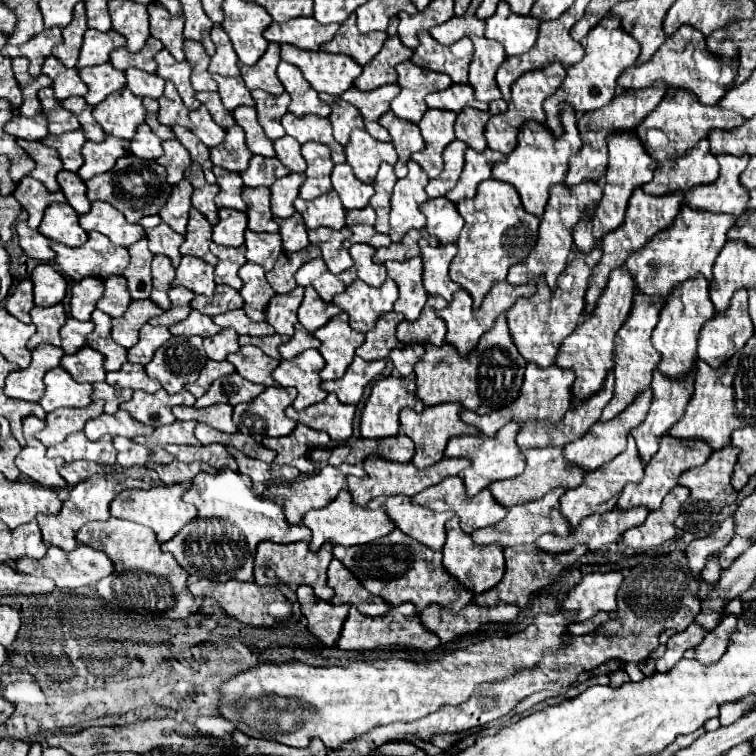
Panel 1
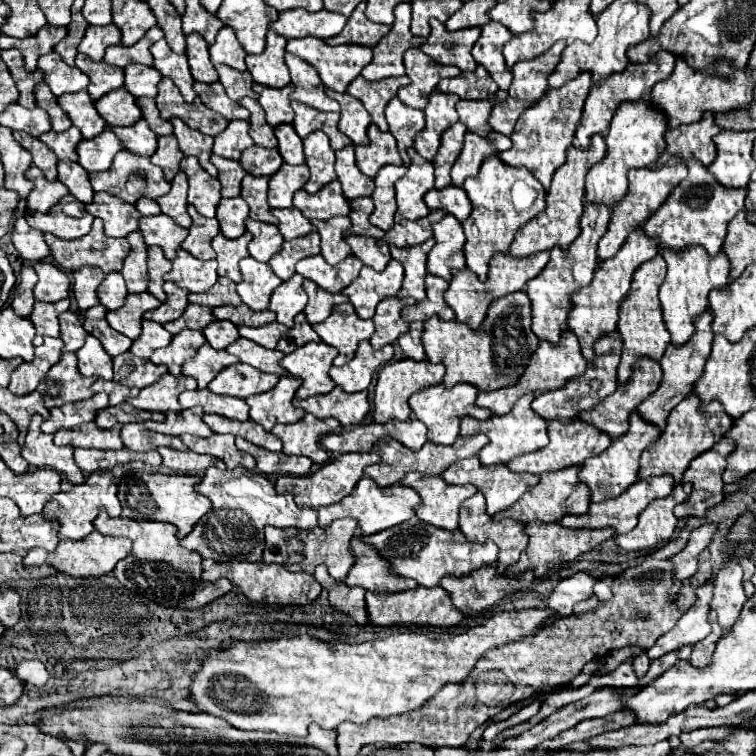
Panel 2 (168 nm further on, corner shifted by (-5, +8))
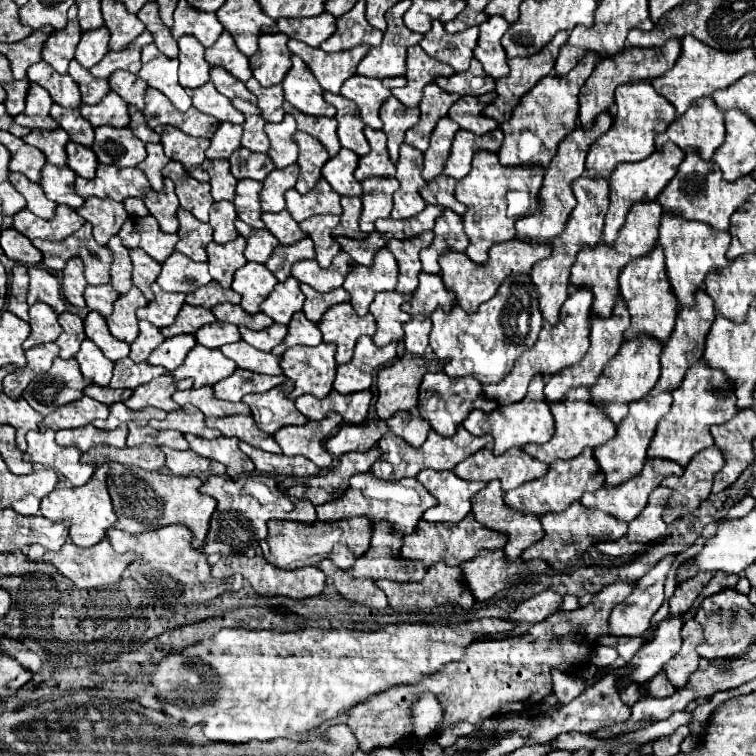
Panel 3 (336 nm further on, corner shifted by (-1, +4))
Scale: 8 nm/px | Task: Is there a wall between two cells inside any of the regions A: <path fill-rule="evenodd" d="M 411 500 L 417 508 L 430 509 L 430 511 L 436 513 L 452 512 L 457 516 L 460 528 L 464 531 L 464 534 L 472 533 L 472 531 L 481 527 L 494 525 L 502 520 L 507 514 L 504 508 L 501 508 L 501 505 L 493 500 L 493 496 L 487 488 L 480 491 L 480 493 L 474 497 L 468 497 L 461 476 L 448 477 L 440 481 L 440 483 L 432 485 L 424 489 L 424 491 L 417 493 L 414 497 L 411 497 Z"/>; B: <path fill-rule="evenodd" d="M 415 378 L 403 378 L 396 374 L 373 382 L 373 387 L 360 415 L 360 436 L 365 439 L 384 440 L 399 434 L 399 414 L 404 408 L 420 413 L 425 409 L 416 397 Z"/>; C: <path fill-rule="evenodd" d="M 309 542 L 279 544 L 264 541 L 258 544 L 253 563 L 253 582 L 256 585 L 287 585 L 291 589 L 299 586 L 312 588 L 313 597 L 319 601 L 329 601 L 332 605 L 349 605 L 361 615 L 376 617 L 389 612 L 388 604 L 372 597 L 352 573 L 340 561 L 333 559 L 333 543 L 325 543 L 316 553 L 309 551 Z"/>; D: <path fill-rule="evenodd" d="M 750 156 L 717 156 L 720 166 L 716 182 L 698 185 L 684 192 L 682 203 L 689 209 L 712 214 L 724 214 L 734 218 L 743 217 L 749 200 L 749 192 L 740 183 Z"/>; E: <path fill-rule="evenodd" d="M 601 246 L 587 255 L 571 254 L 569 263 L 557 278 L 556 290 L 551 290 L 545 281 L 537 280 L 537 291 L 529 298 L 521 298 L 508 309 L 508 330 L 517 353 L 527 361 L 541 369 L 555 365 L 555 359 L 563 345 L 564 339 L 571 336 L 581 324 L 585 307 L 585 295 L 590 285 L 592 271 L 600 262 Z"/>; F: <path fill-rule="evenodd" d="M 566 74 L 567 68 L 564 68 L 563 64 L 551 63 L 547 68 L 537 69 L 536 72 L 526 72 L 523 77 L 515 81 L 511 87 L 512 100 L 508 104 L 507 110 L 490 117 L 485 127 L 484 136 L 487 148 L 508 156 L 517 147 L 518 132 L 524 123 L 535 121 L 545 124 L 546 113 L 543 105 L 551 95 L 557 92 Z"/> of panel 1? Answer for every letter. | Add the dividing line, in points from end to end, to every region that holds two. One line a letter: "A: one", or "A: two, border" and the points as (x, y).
A: one
B: one
C: two, border (332, 557), (326, 570), (326, 583), (332, 590), (329, 601)
D: one
E: one
F: one

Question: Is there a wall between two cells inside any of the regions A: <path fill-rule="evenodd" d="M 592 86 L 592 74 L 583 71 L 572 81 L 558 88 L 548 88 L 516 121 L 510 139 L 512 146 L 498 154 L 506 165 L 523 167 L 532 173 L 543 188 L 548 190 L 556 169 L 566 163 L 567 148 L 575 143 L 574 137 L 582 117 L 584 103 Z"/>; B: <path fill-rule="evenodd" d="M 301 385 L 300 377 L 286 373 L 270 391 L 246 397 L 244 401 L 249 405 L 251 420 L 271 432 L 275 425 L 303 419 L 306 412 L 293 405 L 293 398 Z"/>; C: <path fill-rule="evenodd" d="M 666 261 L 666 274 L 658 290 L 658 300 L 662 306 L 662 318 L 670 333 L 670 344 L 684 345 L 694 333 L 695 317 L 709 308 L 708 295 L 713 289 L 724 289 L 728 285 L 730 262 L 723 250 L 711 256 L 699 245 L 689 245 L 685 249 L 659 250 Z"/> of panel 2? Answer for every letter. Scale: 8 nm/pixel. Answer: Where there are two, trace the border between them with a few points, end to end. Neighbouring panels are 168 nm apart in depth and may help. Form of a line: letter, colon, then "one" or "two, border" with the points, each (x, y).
A: one
B: one
C: one

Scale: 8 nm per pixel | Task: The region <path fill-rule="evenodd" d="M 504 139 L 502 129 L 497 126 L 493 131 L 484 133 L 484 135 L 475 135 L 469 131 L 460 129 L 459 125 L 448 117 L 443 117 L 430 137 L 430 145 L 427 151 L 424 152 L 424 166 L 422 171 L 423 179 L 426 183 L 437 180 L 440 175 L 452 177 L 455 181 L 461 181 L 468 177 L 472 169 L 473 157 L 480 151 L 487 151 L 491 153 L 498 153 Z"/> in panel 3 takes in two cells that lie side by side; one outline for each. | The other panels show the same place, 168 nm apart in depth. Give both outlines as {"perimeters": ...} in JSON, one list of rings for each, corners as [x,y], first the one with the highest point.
{"perimeters":[[[[449,116],[443,117],[437,122],[431,133],[429,148],[424,152],[422,176],[426,183],[437,180],[437,177],[442,175],[445,163],[451,153],[453,139],[459,130],[459,125]]],[[[500,126],[479,136],[460,129],[453,139],[451,153],[445,163],[442,175],[452,177],[456,182],[468,177],[476,153],[480,151],[498,153],[503,139],[504,136]]]]}

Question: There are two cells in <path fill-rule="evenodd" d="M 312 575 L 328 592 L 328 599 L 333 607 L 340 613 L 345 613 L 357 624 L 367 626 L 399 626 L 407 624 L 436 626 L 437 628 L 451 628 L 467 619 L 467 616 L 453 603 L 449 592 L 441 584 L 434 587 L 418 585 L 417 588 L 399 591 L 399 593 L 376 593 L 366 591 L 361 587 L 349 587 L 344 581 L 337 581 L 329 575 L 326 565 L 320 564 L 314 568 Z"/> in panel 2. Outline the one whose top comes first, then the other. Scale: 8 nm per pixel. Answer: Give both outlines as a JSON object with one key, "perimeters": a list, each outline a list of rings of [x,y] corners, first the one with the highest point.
{"perimeters":[[[[324,564],[314,568],[312,575],[316,577],[316,581],[324,587],[324,590],[327,590],[333,610],[345,613],[359,625],[367,626],[369,624],[365,589],[349,587],[344,581],[337,581],[332,575],[329,575],[329,571]]],[[[441,584],[434,585],[434,587],[418,585],[417,588],[399,591],[399,593],[366,591],[365,598],[369,612],[369,624],[373,624],[373,626],[415,624],[451,628],[467,619],[467,616],[457,608],[449,596],[449,592]]]]}

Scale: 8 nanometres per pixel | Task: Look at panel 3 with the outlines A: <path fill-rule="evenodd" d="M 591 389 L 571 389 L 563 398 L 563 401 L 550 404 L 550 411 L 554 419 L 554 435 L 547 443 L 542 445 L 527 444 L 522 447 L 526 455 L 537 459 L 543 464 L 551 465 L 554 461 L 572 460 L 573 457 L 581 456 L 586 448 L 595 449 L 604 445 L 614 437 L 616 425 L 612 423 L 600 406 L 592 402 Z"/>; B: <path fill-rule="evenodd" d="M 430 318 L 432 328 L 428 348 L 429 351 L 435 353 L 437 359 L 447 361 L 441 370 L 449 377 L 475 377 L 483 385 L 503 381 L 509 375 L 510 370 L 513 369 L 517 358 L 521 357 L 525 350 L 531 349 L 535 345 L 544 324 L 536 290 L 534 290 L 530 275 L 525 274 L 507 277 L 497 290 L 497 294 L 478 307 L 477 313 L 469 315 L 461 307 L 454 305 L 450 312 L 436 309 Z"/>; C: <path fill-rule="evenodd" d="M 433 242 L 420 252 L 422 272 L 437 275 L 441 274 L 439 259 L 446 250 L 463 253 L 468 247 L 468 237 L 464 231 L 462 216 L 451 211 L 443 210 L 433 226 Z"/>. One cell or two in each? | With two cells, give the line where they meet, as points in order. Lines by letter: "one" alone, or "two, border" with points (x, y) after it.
A: one
B: one
C: one

